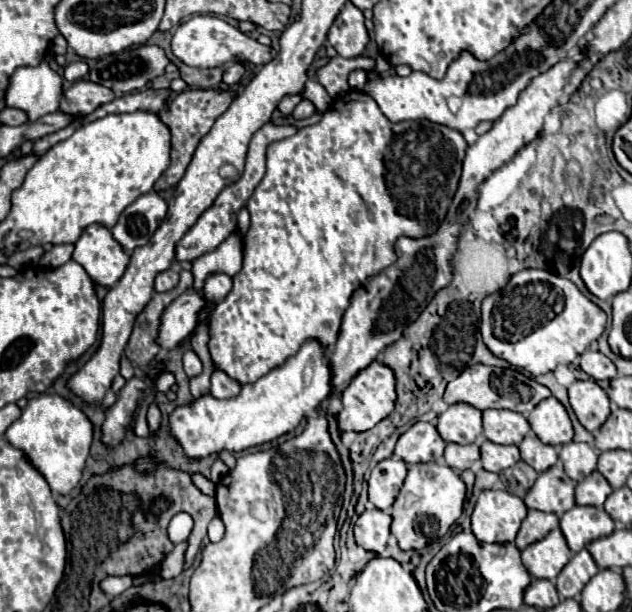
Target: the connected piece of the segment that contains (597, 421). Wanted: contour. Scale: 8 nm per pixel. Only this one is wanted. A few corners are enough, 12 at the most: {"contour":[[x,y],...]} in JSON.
{"contour":[[593,379],[569,387],[579,423],[595,433],[609,417],[609,397]]}

